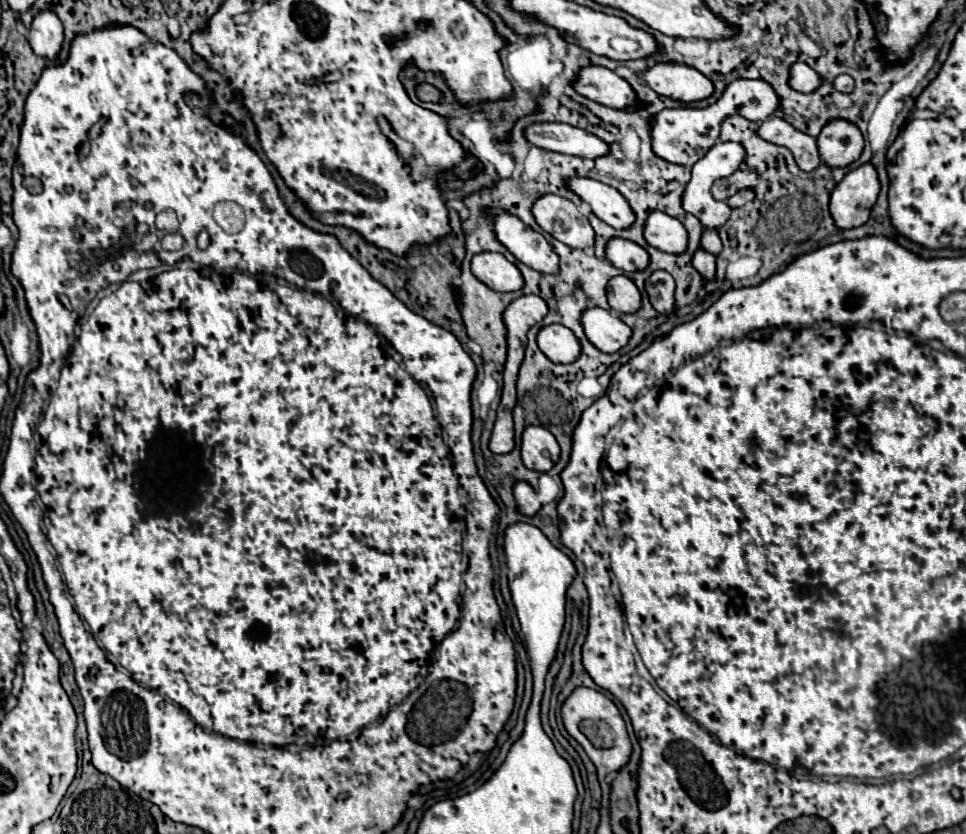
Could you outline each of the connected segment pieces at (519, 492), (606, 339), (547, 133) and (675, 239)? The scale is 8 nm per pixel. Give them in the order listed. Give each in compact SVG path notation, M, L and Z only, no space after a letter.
M517 482L513 486L513 494L515 494L515 502L517 502L517 508L521 514L535 516L537 510L541 508L541 502L537 500L535 490L527 482Z
M587 308L581 314L581 326L587 340L601 352L617 352L631 338L631 328L615 314L603 308Z
M557 122L531 124L523 130L523 134L529 144L551 152L575 154L583 158L597 158L609 152L603 140L569 124L557 124Z
M653 210L647 216L643 236L649 246L659 248L663 252L681 254L687 248L687 234L685 234L683 224L677 218L667 216L659 210Z

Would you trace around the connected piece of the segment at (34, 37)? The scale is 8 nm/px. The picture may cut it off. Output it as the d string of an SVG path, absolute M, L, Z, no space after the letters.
M41 10L31 22L27 40L35 54L55 58L63 44L63 24L51 14L51 10Z

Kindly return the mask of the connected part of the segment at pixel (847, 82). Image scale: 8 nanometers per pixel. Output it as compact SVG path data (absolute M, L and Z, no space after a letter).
M841 74L835 78L833 86L839 92L850 93L854 89L855 81L848 74Z

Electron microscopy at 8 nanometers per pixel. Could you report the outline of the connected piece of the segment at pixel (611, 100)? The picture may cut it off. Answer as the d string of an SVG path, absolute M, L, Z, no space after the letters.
M585 66L577 72L577 78L573 82L575 92L595 100L599 104L611 106L611 108L633 108L635 106L635 92L633 88L615 72L603 68L603 66Z

